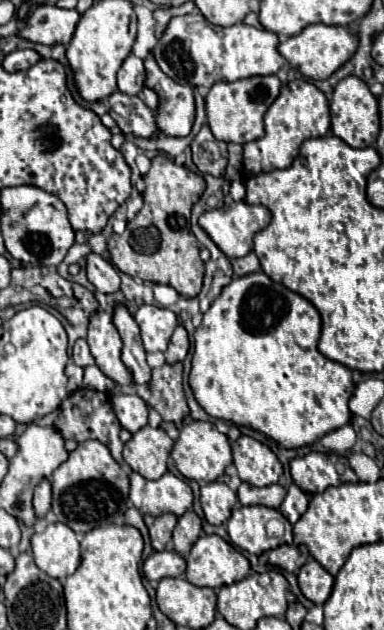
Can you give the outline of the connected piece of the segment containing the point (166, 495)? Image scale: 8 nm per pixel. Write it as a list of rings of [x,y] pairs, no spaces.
[[[131,471],[129,473],[129,499],[143,515],[149,513],[153,517],[163,515],[163,513],[173,513],[181,517],[193,505],[191,487],[169,471],[157,481],[149,481],[141,477],[139,473]]]

